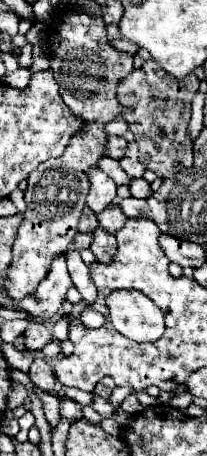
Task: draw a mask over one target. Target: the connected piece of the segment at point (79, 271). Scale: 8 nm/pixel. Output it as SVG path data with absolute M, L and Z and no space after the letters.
M74 246L66 252L66 262L68 262L68 272L70 278L74 282L74 286L78 288L78 292L82 294L82 298L86 302L94 302L96 300L96 286L90 278L88 266L84 264L84 260L80 258L80 250L76 250Z

